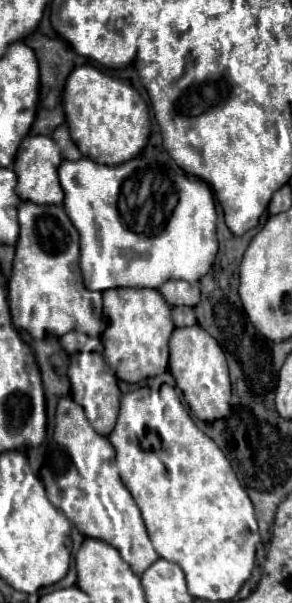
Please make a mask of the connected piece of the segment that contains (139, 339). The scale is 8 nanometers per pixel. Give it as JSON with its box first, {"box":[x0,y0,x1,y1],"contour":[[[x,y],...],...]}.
{"box":[102,288,174,382],"contour":[[[112,288],[104,290],[104,314],[108,328],[102,332],[104,358],[114,374],[126,382],[140,382],[168,370],[168,340],[174,330],[172,308],[158,290]]]}

